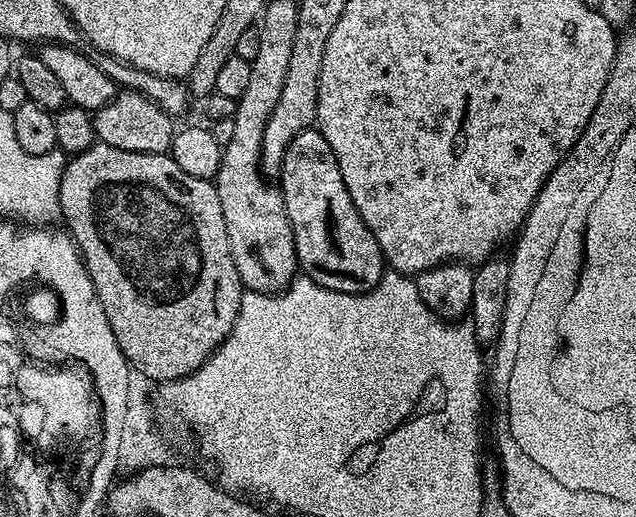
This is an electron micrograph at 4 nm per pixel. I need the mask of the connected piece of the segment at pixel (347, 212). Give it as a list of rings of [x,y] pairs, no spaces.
[[[308,129],[291,139],[291,147],[287,147],[287,155],[281,164],[279,188],[285,200],[287,219],[293,228],[300,272],[331,291],[366,293],[374,289],[387,272],[385,256],[381,254],[375,235],[371,235],[359,211],[355,211],[355,203],[351,203],[351,195],[347,195],[343,175],[339,175],[339,163],[335,163],[335,151],[331,151],[320,129]]]

